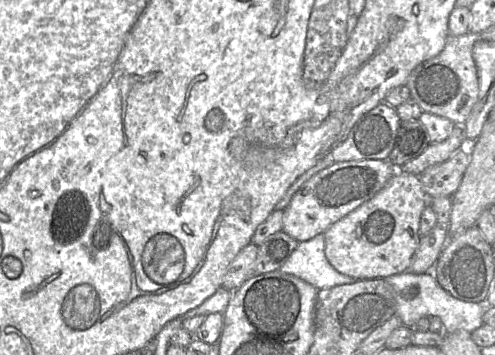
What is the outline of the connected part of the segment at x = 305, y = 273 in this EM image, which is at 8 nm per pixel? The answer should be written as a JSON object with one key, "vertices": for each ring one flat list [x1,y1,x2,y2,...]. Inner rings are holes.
{"vertices":[[324,233,318,234,310,240,298,242,296,249,280,267,279,271,285,274,296,276,313,285,318,290,329,289,338,285,352,284,357,281,352,277,339,273,329,263,325,256]]}

